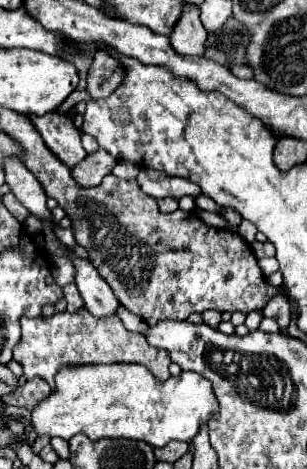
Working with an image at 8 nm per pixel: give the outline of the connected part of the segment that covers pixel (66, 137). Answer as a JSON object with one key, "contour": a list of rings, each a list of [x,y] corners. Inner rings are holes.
{"contour":[[[85,102],[77,103],[68,113],[47,113],[41,117],[33,117],[29,115],[33,127],[37,129],[37,133],[43,137],[45,145],[69,167],[77,165],[77,161],[81,161],[87,153],[81,145],[81,135],[77,131],[77,127],[73,125],[71,112],[84,114],[86,108]]]}

